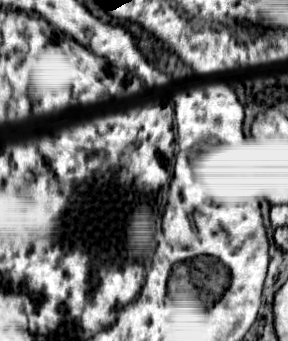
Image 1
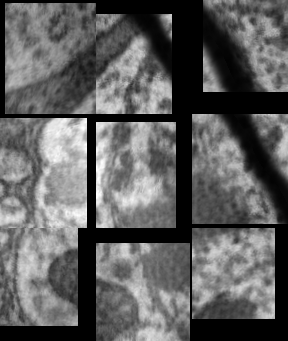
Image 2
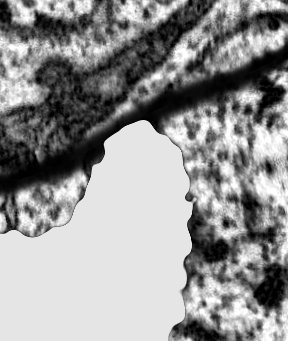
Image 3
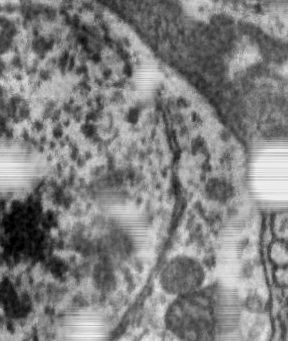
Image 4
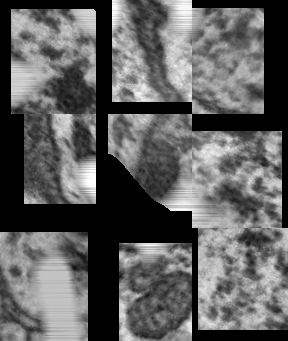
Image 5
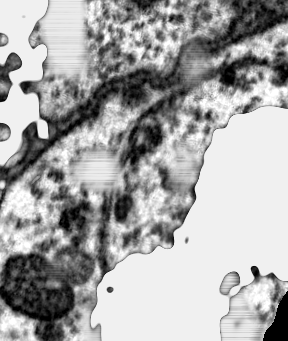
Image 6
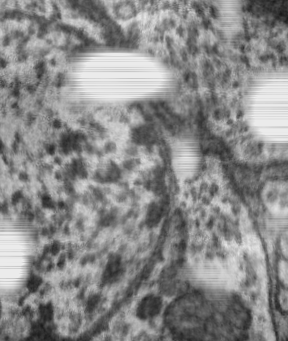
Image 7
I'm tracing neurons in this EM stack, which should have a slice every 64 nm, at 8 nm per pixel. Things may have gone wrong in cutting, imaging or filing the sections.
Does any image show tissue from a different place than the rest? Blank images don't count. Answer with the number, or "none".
none

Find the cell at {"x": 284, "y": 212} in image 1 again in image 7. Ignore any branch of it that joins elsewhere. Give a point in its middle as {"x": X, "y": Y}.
{"x": 287, "y": 275}

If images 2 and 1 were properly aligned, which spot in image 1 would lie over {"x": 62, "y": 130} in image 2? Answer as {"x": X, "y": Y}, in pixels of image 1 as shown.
{"x": 222, "y": 106}

